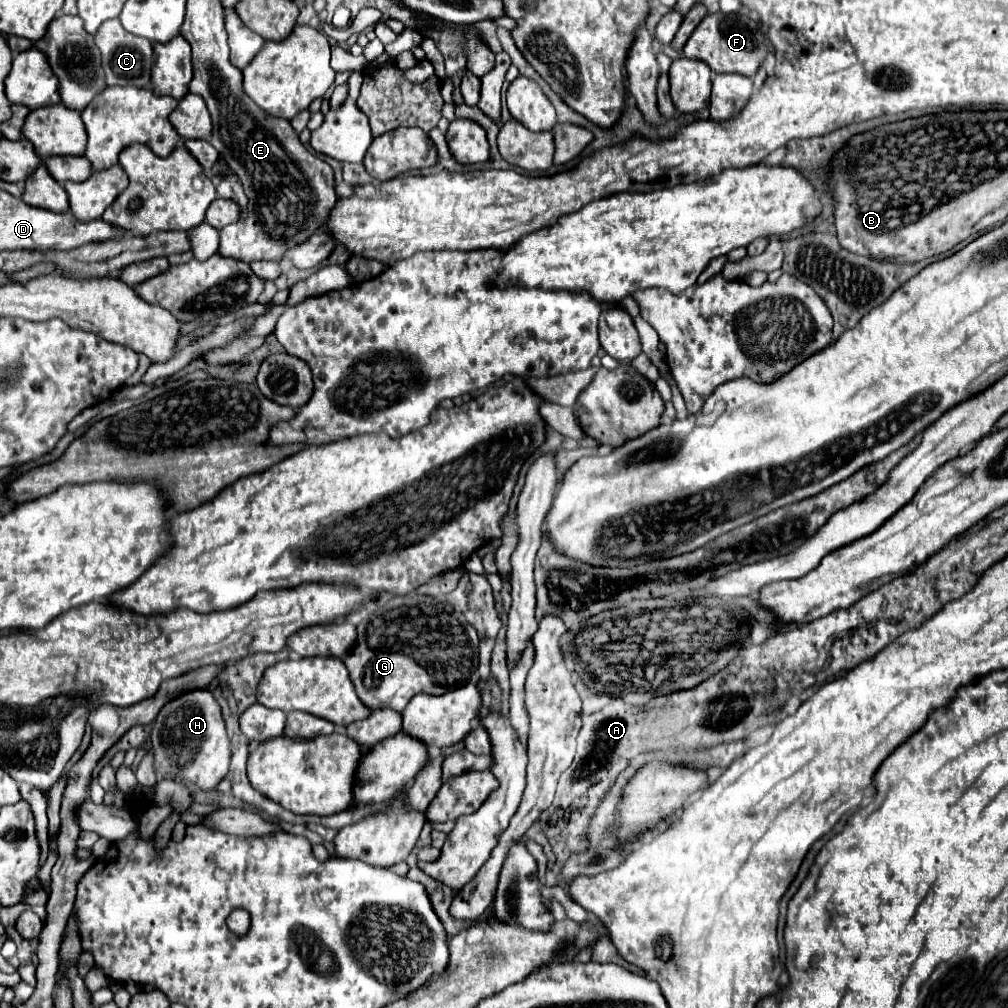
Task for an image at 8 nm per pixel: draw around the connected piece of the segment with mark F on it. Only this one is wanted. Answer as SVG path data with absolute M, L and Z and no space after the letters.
M740 10L736 14L706 14L706 18L696 26L692 36L688 38L682 52L686 58L706 62L716 74L736 72L744 76L754 76L760 62L766 58L768 50L764 46L764 34L758 28L758 20L750 18L748 12Z

